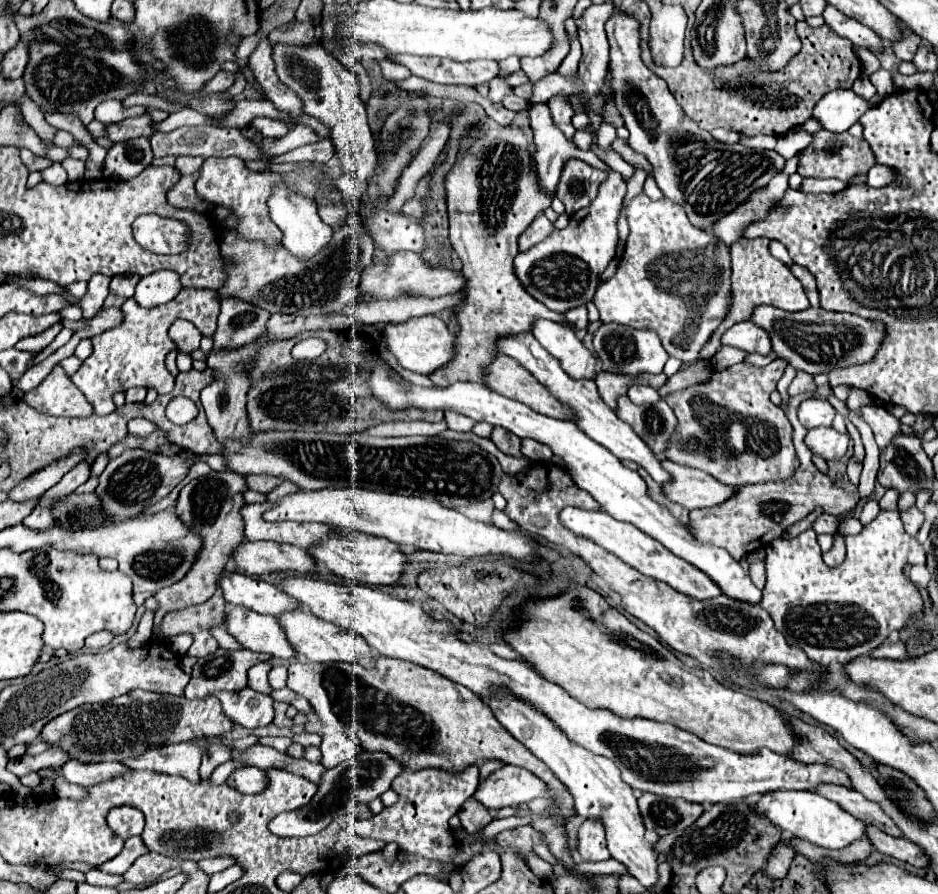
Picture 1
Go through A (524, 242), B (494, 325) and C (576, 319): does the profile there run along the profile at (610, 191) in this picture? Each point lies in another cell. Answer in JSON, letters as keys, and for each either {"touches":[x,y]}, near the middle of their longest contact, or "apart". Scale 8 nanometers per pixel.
{"A":{"touches":[537,243]},"B":{"touches":[529,293]},"C":{"touches":[574,307]}}

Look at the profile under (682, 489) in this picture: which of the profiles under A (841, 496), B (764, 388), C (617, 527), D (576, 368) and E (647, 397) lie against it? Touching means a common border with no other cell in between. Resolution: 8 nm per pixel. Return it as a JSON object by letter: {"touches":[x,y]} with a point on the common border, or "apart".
{"A":{"touches":[717,504]},"B":{"touches":[701,471]},"C":"apart","D":"apart","E":"apart"}

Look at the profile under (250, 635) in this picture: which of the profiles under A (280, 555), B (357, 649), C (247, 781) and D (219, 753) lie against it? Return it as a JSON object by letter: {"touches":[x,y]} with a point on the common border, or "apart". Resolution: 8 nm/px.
{"A":"apart","B":{"touches":[287,636]},"C":"apart","D":"apart"}

